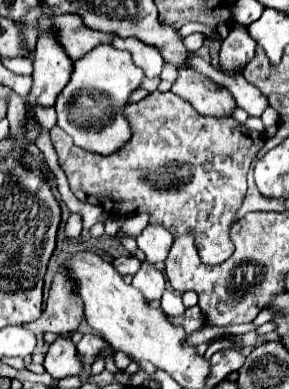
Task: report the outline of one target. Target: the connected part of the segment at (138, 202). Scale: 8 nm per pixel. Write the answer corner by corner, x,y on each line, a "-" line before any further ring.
154,91
142,101
126,105
124,117
130,123
132,139
128,139
128,143
124,143
120,151
104,157
76,147
58,125
50,129
50,139
58,155
58,165
66,173
72,193
80,201
100,205
106,213
116,217
148,213
150,223
164,225
174,235
174,239
192,231
192,235
196,235
196,249
200,253
200,259
206,265
224,263
234,251
234,245
230,241
230,225
236,221
236,213
246,195
246,173
250,169
250,161
264,145
264,137
260,139
258,131
246,129
232,117
202,117
190,103
184,103
172,91

